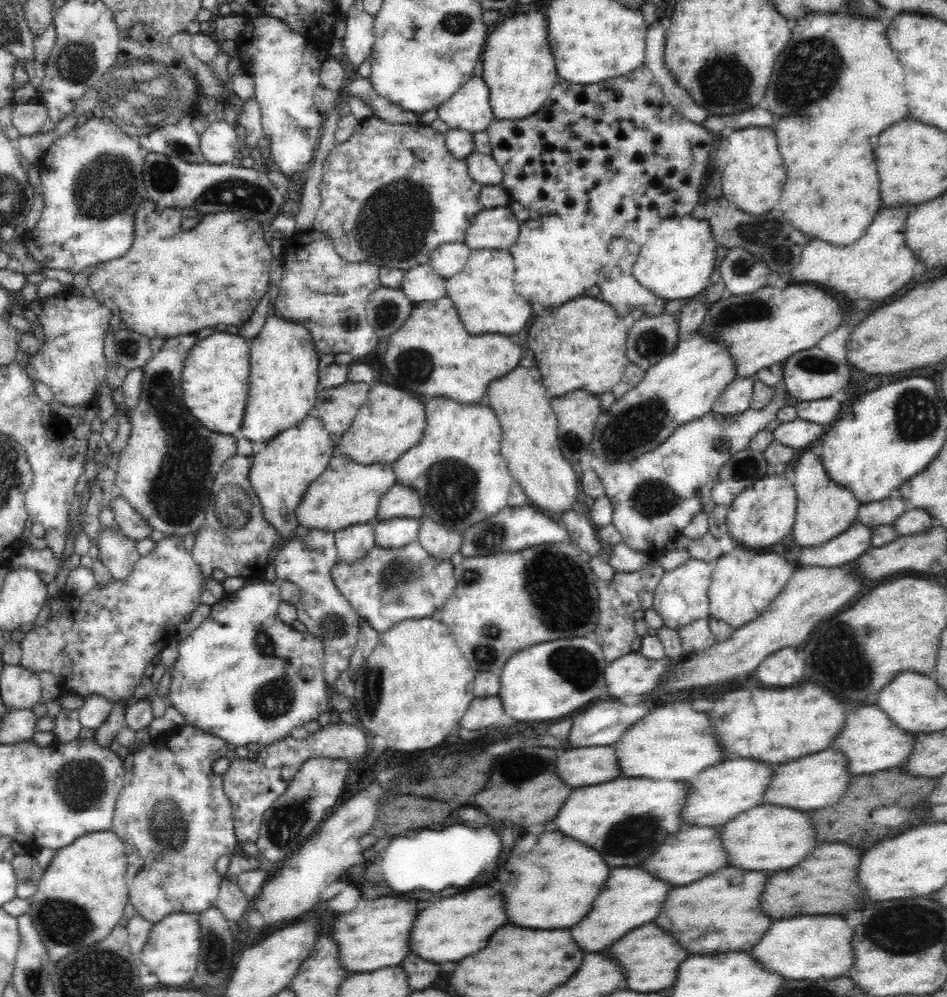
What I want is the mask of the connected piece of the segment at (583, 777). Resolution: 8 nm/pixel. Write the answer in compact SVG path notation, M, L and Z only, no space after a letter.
M614 746L572 748L557 754L557 773L570 788L597 785L620 776Z

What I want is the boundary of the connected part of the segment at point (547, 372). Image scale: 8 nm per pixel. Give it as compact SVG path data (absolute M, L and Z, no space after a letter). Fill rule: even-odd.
M580 295L570 302L564 302L562 306L546 308L546 314L536 316L530 324L528 344L536 356L536 366L542 372L542 380L550 398L580 389L597 396L608 392L620 382L624 368L630 363L626 360L626 326L622 318L616 314L614 307L597 297Z

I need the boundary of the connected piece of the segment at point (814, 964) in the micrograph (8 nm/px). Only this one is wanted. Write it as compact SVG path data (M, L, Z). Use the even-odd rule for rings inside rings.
M834 914L824 916L794 916L794 918L782 918L772 922L770 930L754 946L749 948L751 955L764 964L764 968L782 974L786 980L826 980L834 979L836 976L848 974L848 970L856 964L854 952L852 952L852 928L846 924L844 918Z

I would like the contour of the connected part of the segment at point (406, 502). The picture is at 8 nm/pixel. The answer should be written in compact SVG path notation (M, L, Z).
M397 483L380 500L380 508L374 521L393 518L418 518L424 517L424 504L420 495L414 488Z

